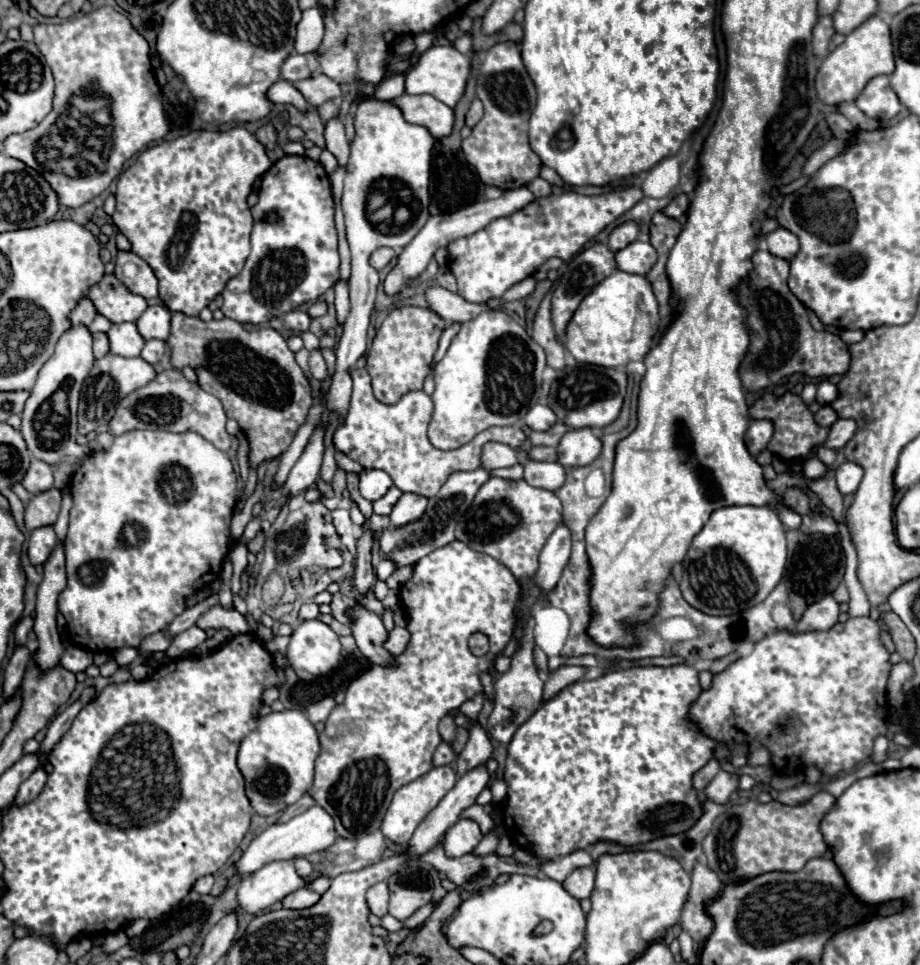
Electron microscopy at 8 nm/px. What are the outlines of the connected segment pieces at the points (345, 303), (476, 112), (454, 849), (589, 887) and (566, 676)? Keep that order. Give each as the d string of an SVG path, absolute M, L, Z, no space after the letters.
M338 280L334 284L336 292L336 320L340 326L344 326L348 314L350 314L350 286L346 280Z
M474 98L472 100L472 104L470 104L470 110L466 112L466 124L472 128L472 126L476 126L476 122L482 118L482 112L484 112L484 108L482 108L482 102L478 100L478 98Z
M458 820L444 838L444 852L448 858L460 858L476 848L476 844L482 840L482 832L476 822L472 820Z
M592 866L576 868L562 884L568 894L582 900L582 898L590 898L592 890L594 890L594 878L596 878L596 870Z
M560 666L556 672L550 674L550 678L544 684L544 694L542 694L542 702L548 702L550 698L554 698L560 690L568 688L570 684L578 682L584 676L584 668L580 666Z

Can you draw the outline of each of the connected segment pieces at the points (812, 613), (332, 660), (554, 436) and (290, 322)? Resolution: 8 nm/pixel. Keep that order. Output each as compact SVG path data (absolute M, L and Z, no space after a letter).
M828 592L818 602L810 604L806 608L804 616L796 624L796 630L798 632L806 632L806 630L828 630L836 622L838 622L838 602Z
M308 620L294 628L286 658L302 680L313 681L338 668L340 640L322 620Z
M556 422L550 430L544 430L544 432L532 432L530 434L530 442L534 446L558 446L560 438L568 432L570 428L562 422Z
M292 310L292 312L288 312L288 314L282 316L282 322L284 322L284 326L288 330L292 330L296 334L302 334L302 332L308 330L308 326L310 326L312 320L310 320L310 316L304 310Z

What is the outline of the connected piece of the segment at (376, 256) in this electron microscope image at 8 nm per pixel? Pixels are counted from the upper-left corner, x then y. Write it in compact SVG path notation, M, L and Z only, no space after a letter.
M378 248L378 250L372 252L372 256L370 256L370 264L372 264L376 270L382 270L394 256L396 256L396 252L394 252L392 248Z

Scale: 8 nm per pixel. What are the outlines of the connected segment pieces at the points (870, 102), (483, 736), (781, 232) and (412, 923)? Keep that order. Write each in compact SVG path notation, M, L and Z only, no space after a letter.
M888 76L872 78L862 90L862 94L856 98L856 106L876 120L890 120L902 108L896 92L892 92L890 88Z
M480 724L470 728L470 740L464 748L464 752L458 754L458 762L456 762L456 774L464 776L466 772L484 766L488 760L492 758L492 744L488 740L488 734L484 732L484 728Z
M778 228L774 232L770 232L766 236L766 248L770 254L778 256L778 258L784 258L784 260L792 260L792 256L798 252L800 248L800 242L798 238L788 232L786 228Z
M428 903L420 907L414 914L412 914L407 920L404 921L404 927L407 929L416 928L422 924L422 922L424 922L428 916L430 916L435 907L436 905L432 903Z

